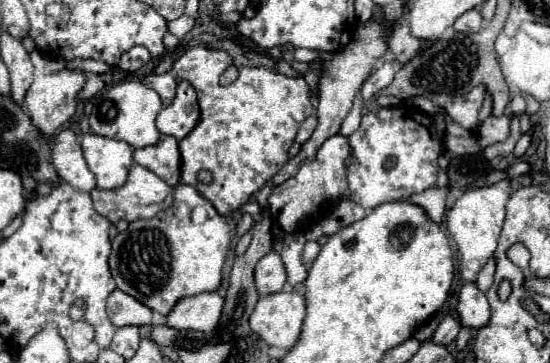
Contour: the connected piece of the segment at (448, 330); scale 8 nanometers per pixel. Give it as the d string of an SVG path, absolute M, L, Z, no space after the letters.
M445 315L443 321L441 321L441 325L437 327L437 331L435 331L435 335L433 335L433 341L439 343L439 345L449 345L451 341L455 341L459 329L461 329L459 321L453 319L451 315Z

